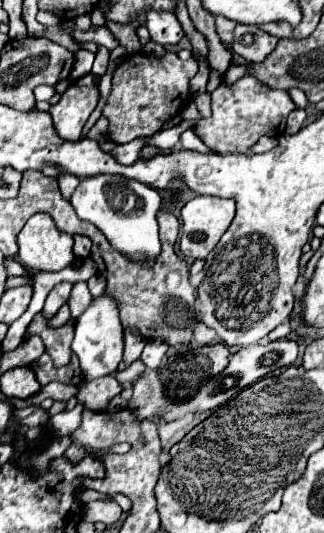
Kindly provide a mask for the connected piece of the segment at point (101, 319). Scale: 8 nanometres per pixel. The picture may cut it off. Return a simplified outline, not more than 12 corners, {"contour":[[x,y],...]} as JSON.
{"contour":[[95,296],[75,320],[71,350],[87,380],[123,356],[119,302]]}

